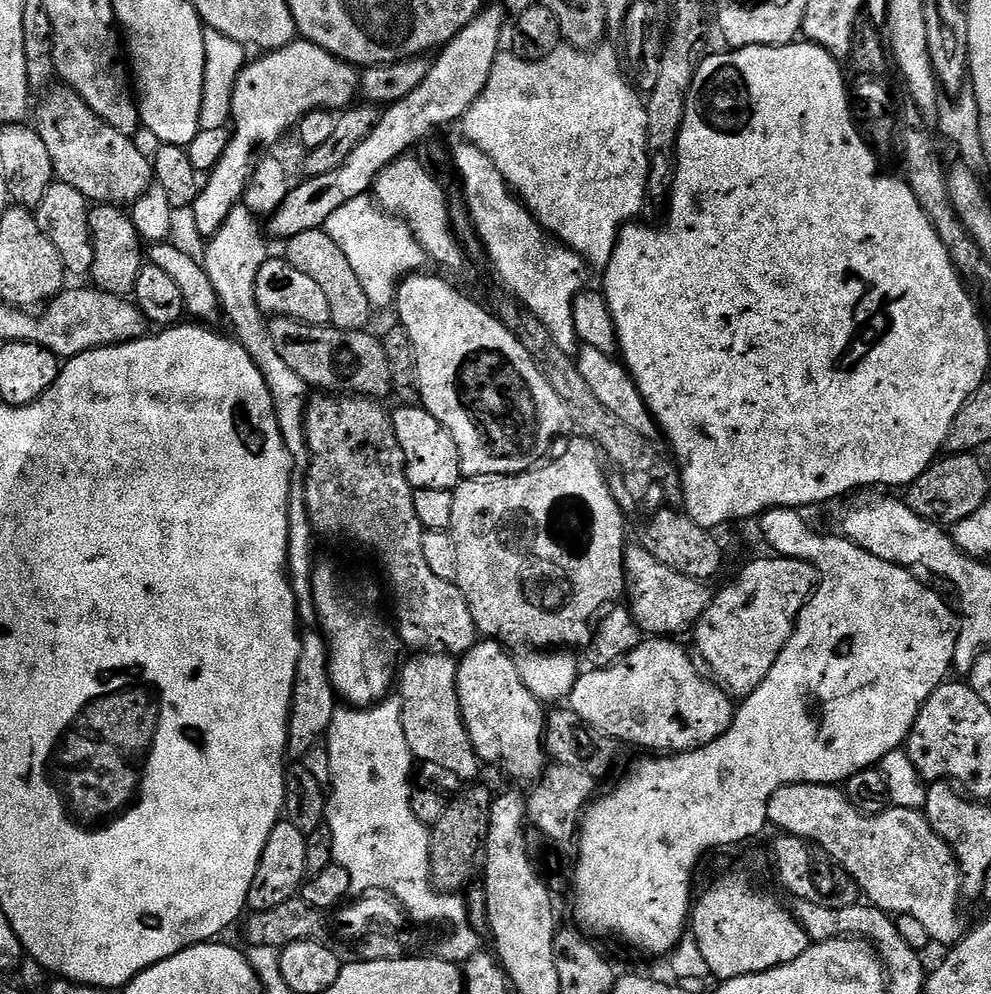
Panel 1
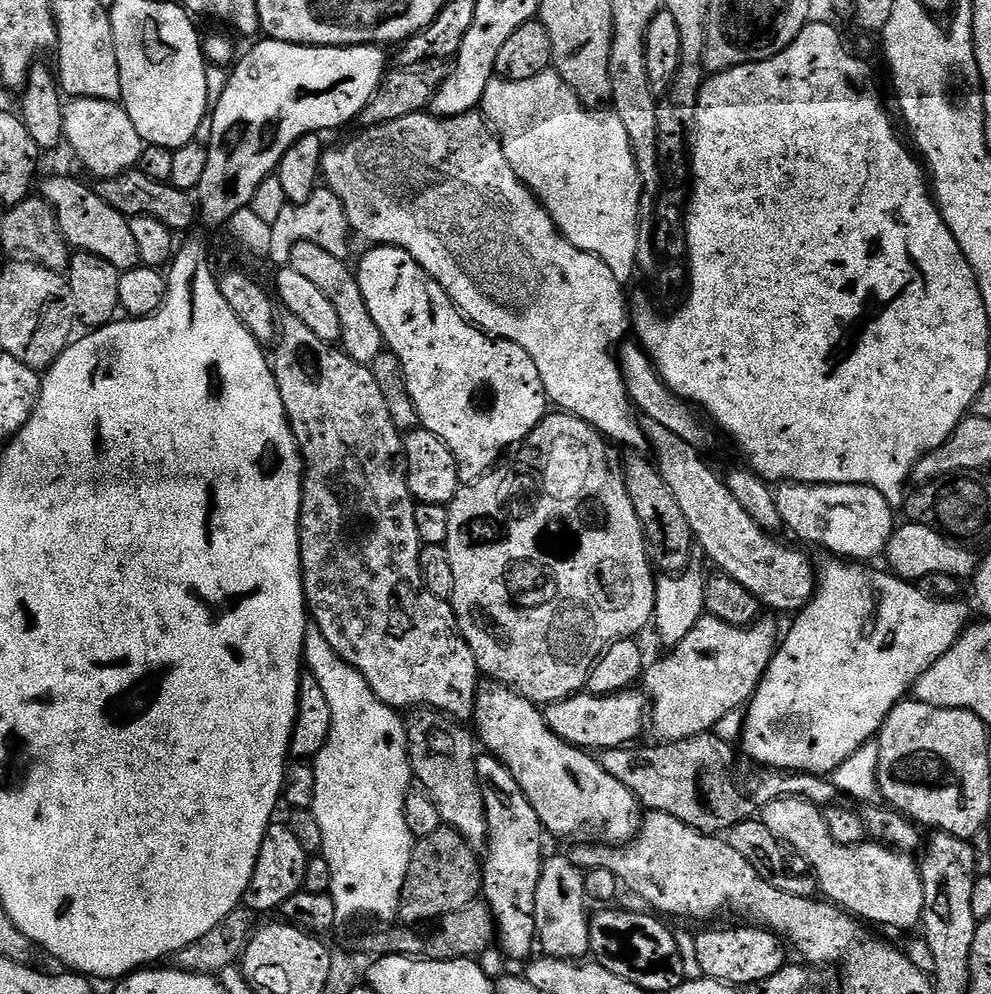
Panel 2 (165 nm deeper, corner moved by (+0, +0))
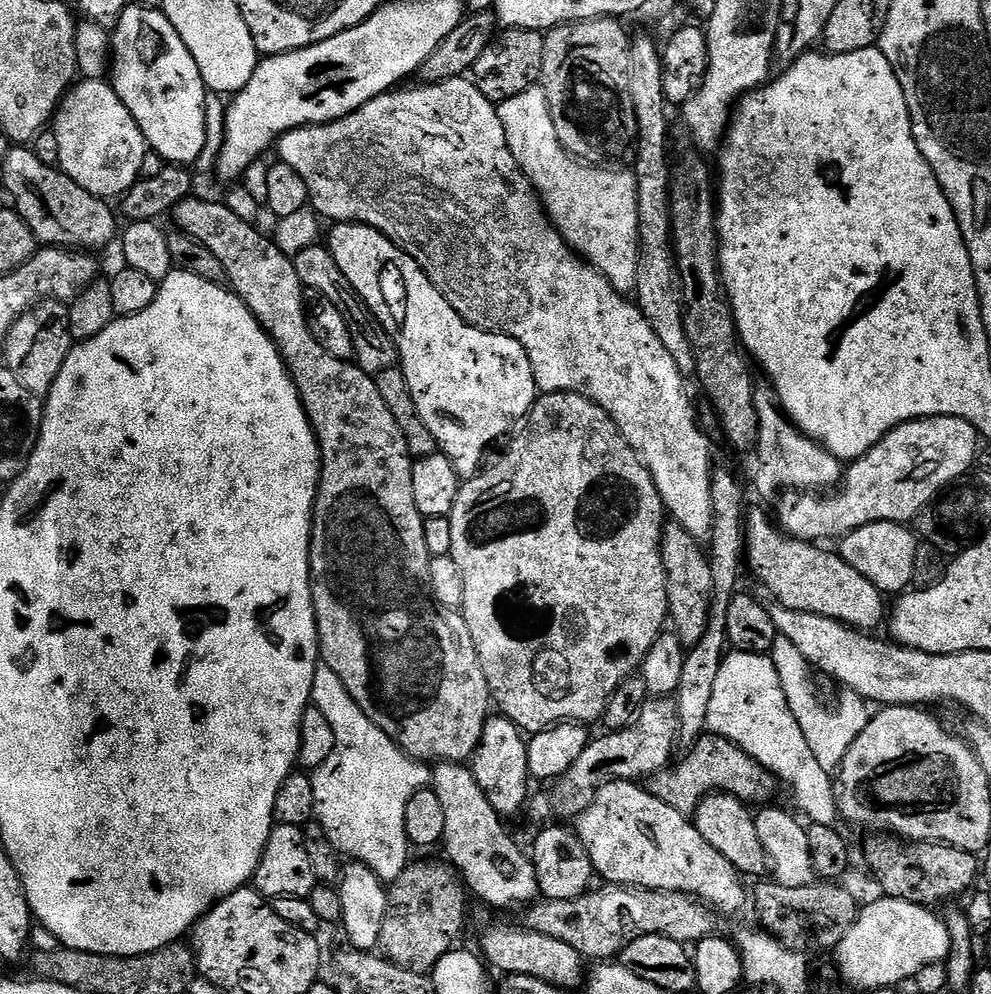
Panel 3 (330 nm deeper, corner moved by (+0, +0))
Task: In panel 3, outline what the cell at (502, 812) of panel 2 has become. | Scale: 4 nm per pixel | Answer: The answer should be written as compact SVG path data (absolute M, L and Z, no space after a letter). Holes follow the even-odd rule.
M502 714L489 715L486 726L482 730L482 738L471 758L470 767L478 786L482 786L490 806L494 806L494 810L501 818L516 816L519 812L521 815L525 811L530 799L528 740L517 724L507 720Z

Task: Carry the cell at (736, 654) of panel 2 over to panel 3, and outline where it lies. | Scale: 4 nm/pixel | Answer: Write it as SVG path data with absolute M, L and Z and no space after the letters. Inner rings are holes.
M652 698L640 707L640 714L636 717L635 725L631 728L622 728L609 731L608 736L593 739L582 750L582 758L570 766L567 776L561 776L555 785L556 793L547 796L540 792L531 797L526 805L526 816L544 826L549 822L556 822L559 816L575 818L587 809L599 788L610 782L619 780L643 781L656 772L669 767L673 759L672 751L678 748L678 733L680 720L676 717L676 705L668 698Z

